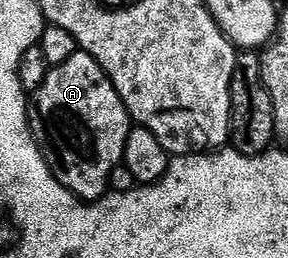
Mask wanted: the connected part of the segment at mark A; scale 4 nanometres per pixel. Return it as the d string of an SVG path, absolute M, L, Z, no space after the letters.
M78 49L73 57L69 57L69 61L48 70L45 81L39 86L33 99L33 131L49 155L51 150L50 158L53 163L55 158L54 166L58 168L55 171L55 180L65 190L74 193L80 201L94 201L108 194L111 174L115 167L122 164L125 141L132 126L133 120L128 115L127 106L121 101L113 81L109 81L109 77L101 69L101 65L97 65L92 55Z

